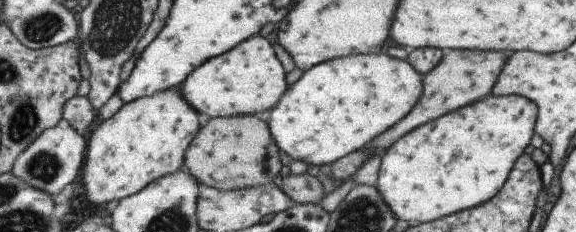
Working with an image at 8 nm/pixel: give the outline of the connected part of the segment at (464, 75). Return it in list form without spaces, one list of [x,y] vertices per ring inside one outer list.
[[[446,51],[444,61],[441,61],[440,65],[432,70],[432,73],[427,73],[424,76],[424,93],[419,104],[412,109],[408,117],[404,117],[404,121],[400,121],[388,129],[386,133],[382,133],[380,137],[371,141],[367,145],[368,149],[372,153],[378,153],[382,149],[388,150],[399,139],[414,132],[418,127],[422,127],[438,117],[444,117],[452,111],[458,111],[466,105],[490,98],[504,65],[506,65],[504,55],[496,53],[496,51],[466,51],[466,53],[464,51]]]

